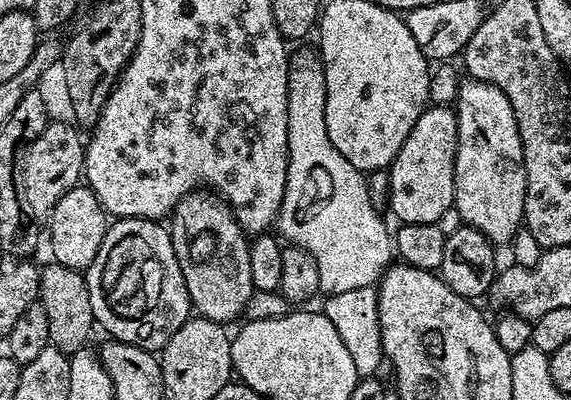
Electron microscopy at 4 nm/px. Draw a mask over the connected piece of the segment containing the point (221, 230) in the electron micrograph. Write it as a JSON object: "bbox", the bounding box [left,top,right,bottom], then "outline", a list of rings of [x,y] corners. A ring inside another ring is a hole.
{"bbox":[168,191,256,323],"outline":[[[213,191],[187,193],[180,199],[180,203],[174,206],[174,212],[168,218],[168,228],[172,247],[176,251],[176,263],[180,263],[180,271],[188,287],[193,312],[199,317],[219,323],[231,323],[230,321],[237,317],[241,318],[245,314],[248,299],[256,290],[252,283],[250,241],[238,220],[234,218],[230,206]]]}

